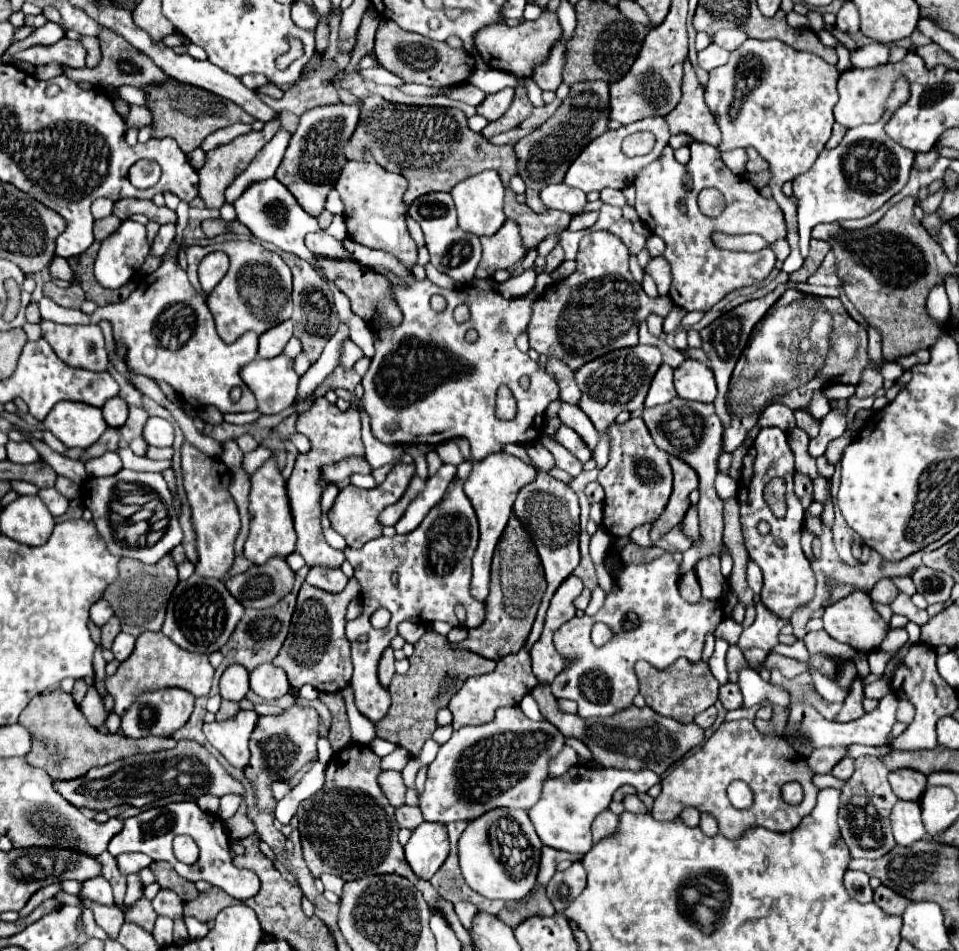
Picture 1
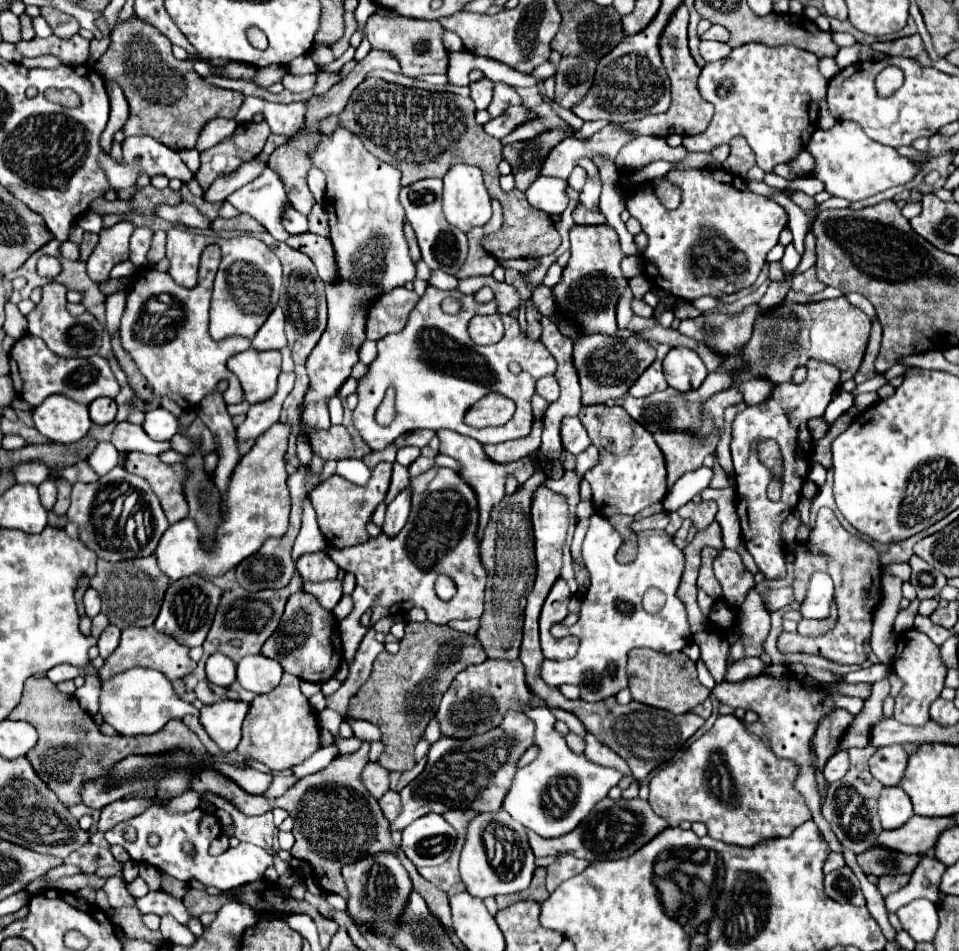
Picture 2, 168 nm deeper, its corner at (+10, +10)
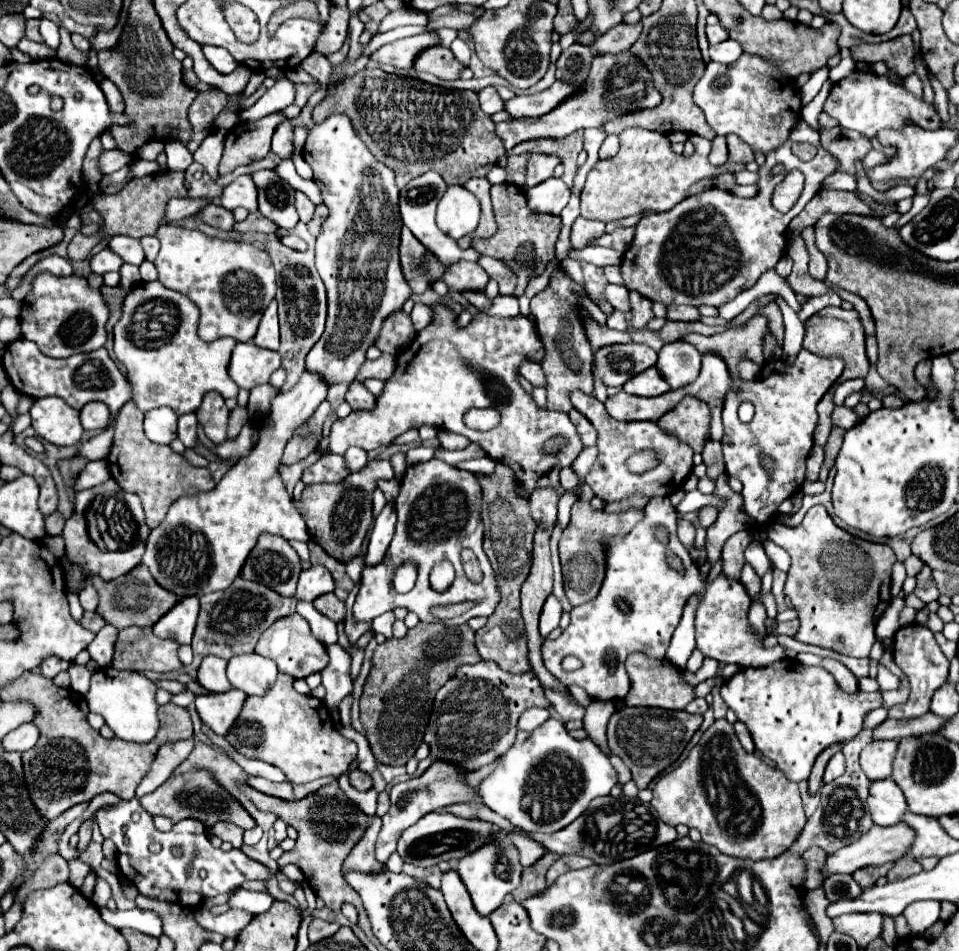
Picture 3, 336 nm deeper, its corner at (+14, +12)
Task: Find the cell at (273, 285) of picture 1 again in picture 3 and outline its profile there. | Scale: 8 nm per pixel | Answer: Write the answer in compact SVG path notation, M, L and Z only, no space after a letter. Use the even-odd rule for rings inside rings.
M160 225L156 237L162 243L154 261L158 281L186 295L200 309L198 335L202 341L220 337L252 341L260 317L276 293L276 275L268 253L250 243L224 241L178 225Z

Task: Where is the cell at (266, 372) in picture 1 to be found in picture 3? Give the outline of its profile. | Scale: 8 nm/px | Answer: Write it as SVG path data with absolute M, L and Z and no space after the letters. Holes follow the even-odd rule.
M238 343L232 351L230 377L242 389L268 383L270 375L280 367L280 355L270 349L262 349L254 343Z

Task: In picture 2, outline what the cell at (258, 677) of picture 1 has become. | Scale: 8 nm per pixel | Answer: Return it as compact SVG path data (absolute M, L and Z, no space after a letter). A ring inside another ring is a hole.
M248 655L240 659L236 667L238 683L254 693L270 693L280 683L282 677L280 663L264 655Z

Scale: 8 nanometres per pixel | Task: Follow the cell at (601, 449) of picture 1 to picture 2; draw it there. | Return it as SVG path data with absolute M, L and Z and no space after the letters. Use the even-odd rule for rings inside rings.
M590 445L586 451L582 451L578 457L578 463L576 463L576 471L578 471L578 475L582 477L592 465L596 465L598 463L598 449L594 447L594 445Z

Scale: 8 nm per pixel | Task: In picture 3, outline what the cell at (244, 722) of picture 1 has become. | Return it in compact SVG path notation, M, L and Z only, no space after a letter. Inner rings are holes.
M230 689L226 693L208 693L208 695L196 695L196 711L216 735L226 735L232 723L236 721L242 705L244 705L246 693L238 689Z

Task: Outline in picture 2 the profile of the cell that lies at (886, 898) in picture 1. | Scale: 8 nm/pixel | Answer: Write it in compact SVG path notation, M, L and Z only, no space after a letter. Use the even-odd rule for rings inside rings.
M884 875L878 879L876 887L882 893L882 897L888 897L890 893L902 889L908 883L908 879L910 879L910 875Z

